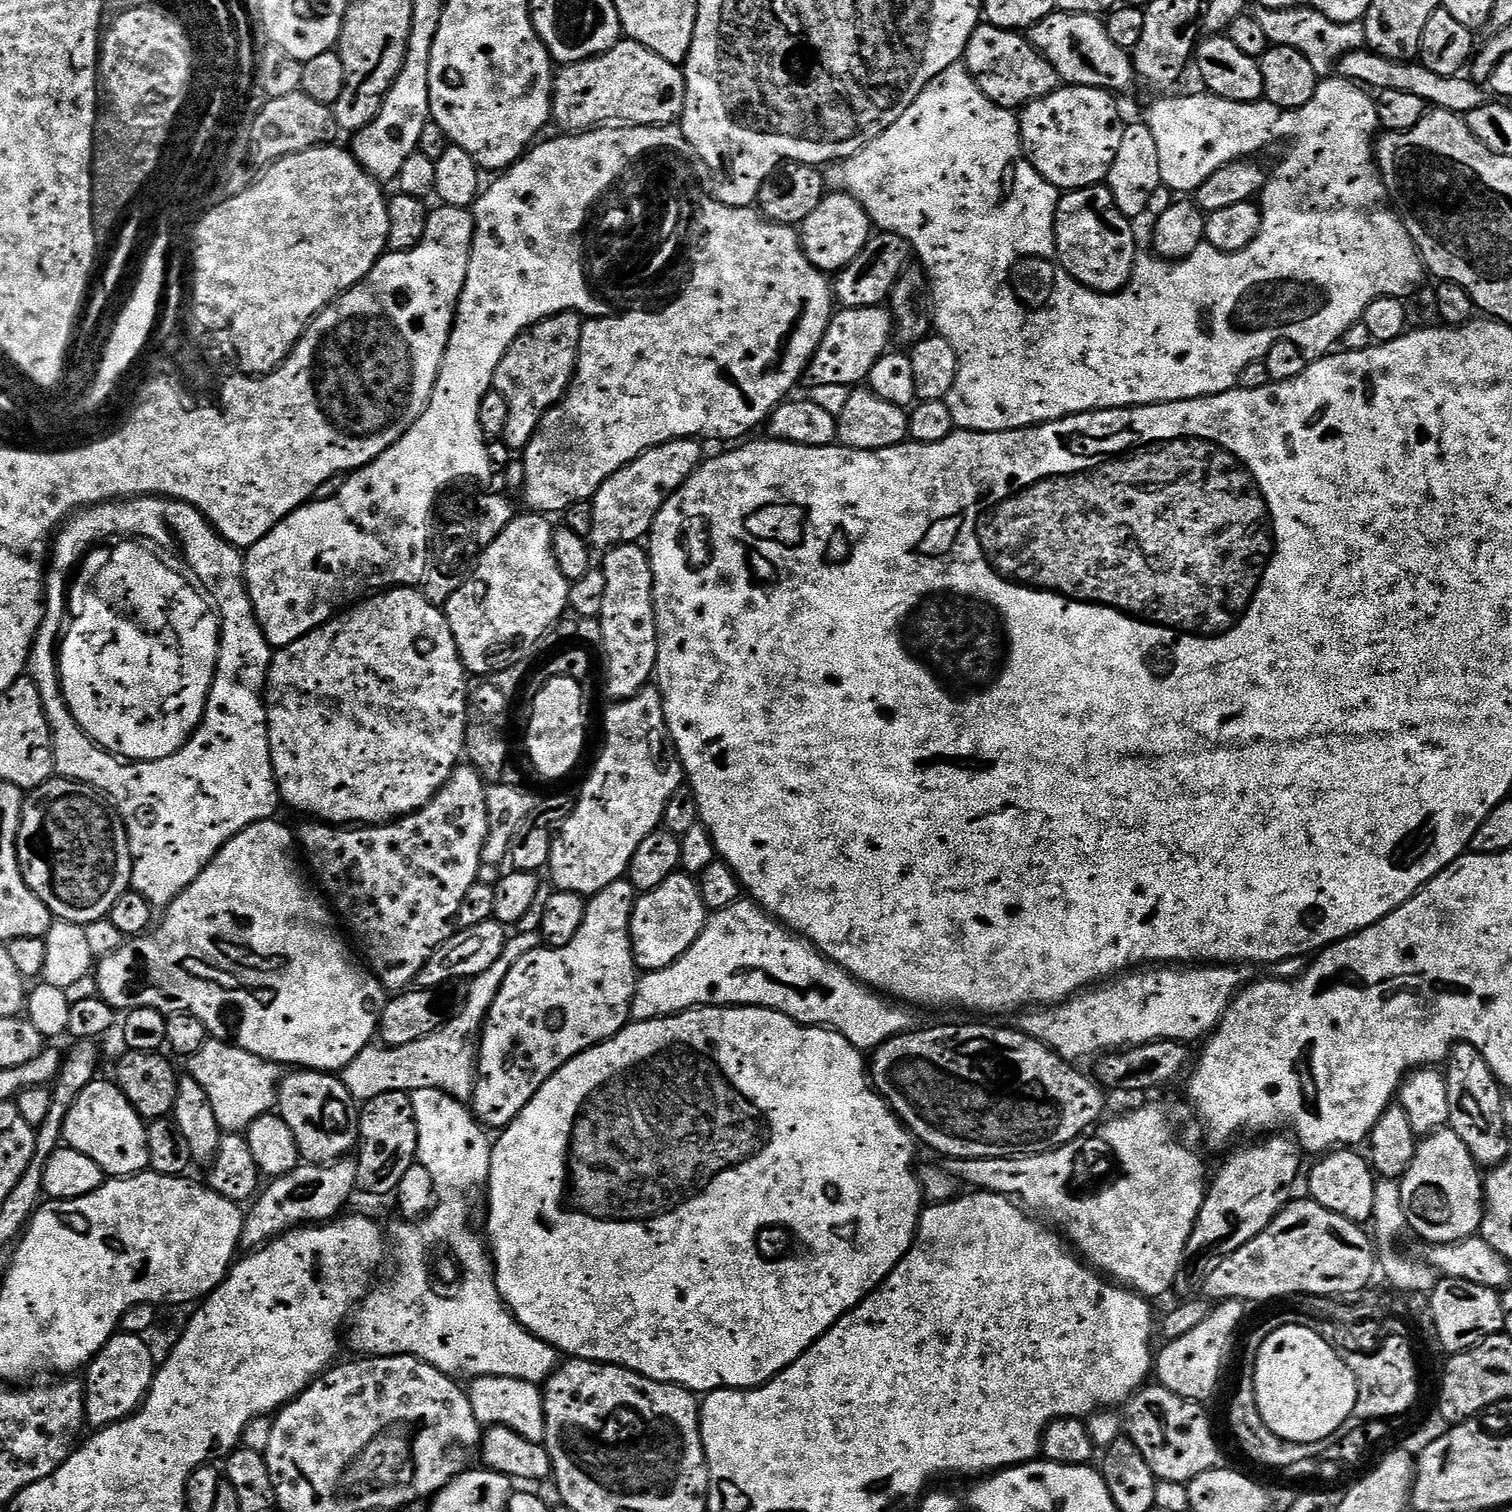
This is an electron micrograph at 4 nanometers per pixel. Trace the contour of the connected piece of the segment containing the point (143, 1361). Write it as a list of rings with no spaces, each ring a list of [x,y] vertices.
[[[120,1332],[110,1337],[104,1349],[87,1365],[84,1414],[93,1429],[99,1430],[107,1424],[116,1424],[131,1416],[143,1404],[158,1367],[158,1360],[152,1357],[152,1348],[146,1341],[144,1336]]]

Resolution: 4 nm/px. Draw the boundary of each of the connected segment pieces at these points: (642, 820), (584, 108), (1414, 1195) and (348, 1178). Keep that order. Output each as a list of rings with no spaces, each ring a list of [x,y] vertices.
[[[659,687],[643,688],[634,694],[634,698],[618,700],[607,706],[608,713],[604,716],[605,748],[601,750],[588,781],[581,786],[580,797],[575,797],[570,818],[566,818],[552,840],[547,867],[547,871],[552,872],[550,883],[553,889],[573,892],[585,898],[598,894],[598,890],[606,890],[610,882],[618,882],[627,877],[634,850],[638,850],[646,834],[661,827],[670,794],[674,794],[674,790],[678,790],[686,780],[684,767],[680,764],[672,735],[666,726],[664,700],[660,696]]]
[[[621,38],[601,56],[592,56],[577,64],[565,64],[552,81],[552,120],[557,129],[568,134],[586,132],[593,128],[619,122],[624,126],[672,126],[683,117],[686,102],[686,82],[681,65],[666,62],[654,50],[636,40]]]
[[[1451,1130],[1434,1132],[1417,1143],[1416,1153],[1404,1175],[1400,1177],[1399,1211],[1404,1214],[1405,1225],[1413,1228],[1429,1245],[1449,1244],[1477,1235],[1484,1217],[1484,1180],[1476,1159],[1470,1154],[1466,1142]]]
[[[345,1158],[335,1160],[332,1164],[302,1162],[294,1170],[290,1170],[290,1174],[275,1177],[269,1183],[272,1185],[269,1188],[267,1185],[245,1211],[240,1248],[244,1250],[262,1248],[293,1228],[315,1226],[337,1219],[345,1211],[344,1203],[352,1195],[357,1195],[357,1171],[356,1160]]]

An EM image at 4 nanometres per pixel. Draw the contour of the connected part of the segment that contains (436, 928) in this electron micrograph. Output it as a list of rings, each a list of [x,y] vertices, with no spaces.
[[[464,762],[464,763],[461,763],[461,764],[460,764],[460,765],[459,765],[459,766],[458,766],[458,767],[456,767],[456,768],[455,768],[455,769],[454,769],[454,770],[453,770],[453,772],[452,772],[452,773],[451,773],[451,774],[450,774],[450,778],[449,778],[449,779],[448,779],[448,781],[447,781],[447,782],[445,782],[445,784],[444,784],[444,785],[443,785],[443,786],[442,786],[442,790],[438,790],[438,794],[437,794],[437,795],[436,795],[436,796],[435,796],[435,797],[434,797],[434,798],[433,798],[433,800],[431,800],[431,802],[430,802],[430,803],[428,803],[428,804],[427,804],[427,806],[426,806],[426,807],[425,807],[425,808],[421,808],[421,809],[420,809],[420,811],[419,811],[419,812],[413,812],[413,813],[412,813],[412,815],[410,815],[410,816],[401,816],[401,817],[400,817],[400,819],[399,819],[399,820],[394,820],[394,821],[391,821],[391,822],[389,822],[389,823],[386,823],[386,824],[378,824],[378,825],[375,825],[375,826],[337,826],[337,825],[334,825],[334,824],[326,824],[326,823],[323,823],[323,822],[304,822],[304,823],[308,823],[308,824],[304,824],[304,825],[302,825],[302,826],[301,826],[301,828],[300,828],[300,829],[299,829],[299,828],[298,828],[298,827],[297,827],[297,828],[296,828],[296,829],[295,829],[295,832],[294,832],[294,835],[295,835],[295,838],[296,838],[296,842],[297,842],[297,845],[298,845],[298,848],[299,848],[299,851],[300,851],[300,852],[301,852],[301,853],[302,853],[302,856],[303,856],[303,859],[304,859],[304,860],[305,860],[305,861],[306,861],[306,864],[307,864],[307,860],[306,860],[306,859],[308,859],[308,864],[309,864],[309,866],[310,866],[310,867],[312,867],[312,872],[313,872],[313,874],[314,874],[314,875],[316,875],[316,880],[317,880],[317,881],[316,881],[316,880],[315,880],[315,883],[316,883],[316,884],[317,884],[317,885],[319,885],[319,887],[320,887],[320,888],[321,888],[321,889],[322,889],[322,892],[323,892],[323,888],[322,888],[322,887],[324,887],[324,892],[325,892],[325,893],[324,893],[324,892],[323,892],[323,895],[324,895],[324,896],[325,896],[325,897],[327,897],[327,899],[328,899],[328,900],[329,900],[329,901],[330,901],[330,904],[331,904],[331,907],[332,907],[332,908],[333,908],[333,909],[334,909],[334,912],[335,912],[335,915],[336,915],[336,916],[337,916],[337,917],[339,917],[339,919],[340,919],[340,920],[341,920],[341,921],[343,921],[343,920],[342,920],[342,919],[344,919],[344,920],[345,920],[345,922],[346,922],[346,923],[348,923],[348,932],[349,932],[349,933],[348,933],[348,932],[347,932],[347,935],[348,935],[348,936],[349,936],[349,937],[351,937],[351,939],[352,939],[352,940],[353,940],[353,941],[354,941],[354,944],[355,944],[355,940],[354,940],[354,939],[356,939],[356,944],[357,944],[357,945],[356,945],[356,944],[355,944],[355,947],[356,947],[356,948],[357,948],[357,949],[358,949],[358,952],[359,952],[359,948],[358,948],[358,947],[360,947],[360,952],[361,952],[361,954],[362,954],[362,955],[364,955],[364,957],[362,957],[362,960],[363,960],[363,963],[364,963],[364,964],[365,964],[365,965],[367,965],[367,967],[368,967],[368,968],[369,968],[369,969],[370,969],[370,970],[371,970],[371,972],[372,972],[372,973],[373,973],[373,974],[375,974],[375,976],[376,976],[376,977],[378,977],[378,978],[379,978],[379,979],[380,979],[380,984],[381,984],[381,985],[382,985],[382,987],[384,987],[384,988],[385,988],[385,989],[386,989],[386,990],[387,990],[387,991],[388,991],[388,992],[389,992],[389,993],[392,993],[392,994],[399,994],[399,993],[401,993],[401,992],[403,992],[403,991],[405,991],[405,989],[407,989],[407,988],[408,988],[408,987],[409,987],[409,985],[411,985],[411,984],[412,984],[412,983],[413,983],[413,981],[415,981],[415,979],[416,979],[416,975],[417,975],[417,974],[419,974],[419,973],[420,973],[420,971],[421,971],[421,970],[422,970],[422,966],[426,966],[426,962],[427,962],[427,961],[428,961],[428,959],[429,959],[429,958],[430,958],[430,954],[431,954],[431,953],[432,953],[432,951],[434,951],[434,949],[435,949],[435,948],[437,948],[437,947],[438,947],[438,946],[442,946],[442,945],[443,945],[443,944],[444,944],[444,943],[445,943],[445,942],[447,942],[447,940],[448,940],[448,939],[450,939],[450,937],[452,937],[452,933],[453,933],[453,932],[455,932],[455,931],[457,931],[457,927],[456,927],[456,915],[457,915],[457,914],[458,914],[458,909],[459,909],[459,906],[460,906],[460,904],[461,904],[461,902],[462,902],[462,898],[463,898],[463,897],[464,897],[464,895],[466,895],[466,890],[470,890],[470,886],[474,886],[474,885],[475,885],[475,884],[477,884],[477,882],[478,882],[478,877],[479,877],[479,876],[476,876],[476,875],[478,875],[478,874],[479,874],[479,872],[480,872],[480,868],[481,868],[481,869],[482,869],[482,861],[483,861],[483,858],[484,858],[484,847],[486,847],[486,846],[487,846],[487,845],[488,845],[488,811],[487,811],[487,810],[486,810],[486,794],[487,794],[487,793],[488,793],[488,788],[487,788],[487,787],[486,787],[486,781],[485,781],[485,780],[483,780],[483,778],[481,778],[481,776],[479,776],[479,774],[478,774],[478,773],[476,773],[476,770],[475,770],[475,768],[473,768],[473,767],[472,767],[472,765],[471,765],[471,764],[469,764],[469,763],[467,763],[467,762]]]

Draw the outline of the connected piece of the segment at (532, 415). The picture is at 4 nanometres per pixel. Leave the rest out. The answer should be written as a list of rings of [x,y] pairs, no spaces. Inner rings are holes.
[[[559,312],[527,328],[506,350],[492,379],[493,389],[506,398],[506,407],[510,409],[503,443],[508,443],[516,450],[523,450],[544,415],[568,393],[572,375],[576,373],[583,329],[584,320],[579,312]]]

